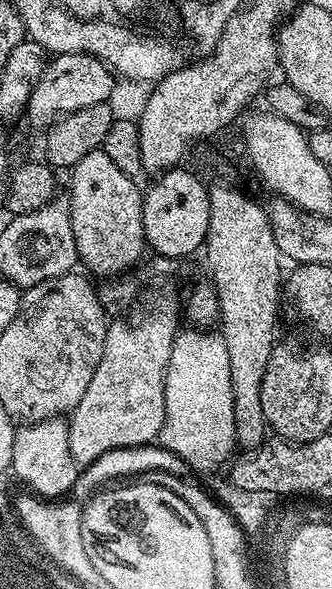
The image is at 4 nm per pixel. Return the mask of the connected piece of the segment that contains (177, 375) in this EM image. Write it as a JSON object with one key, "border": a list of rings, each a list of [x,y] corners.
{"border":[[[205,328],[189,329],[193,330],[182,329],[173,339],[171,360],[165,373],[165,419],[159,442],[171,453],[191,460],[194,467],[202,464],[213,468],[213,454],[221,454],[221,446],[237,446],[231,366],[221,366],[221,360],[229,357],[220,333],[208,334]]]}

